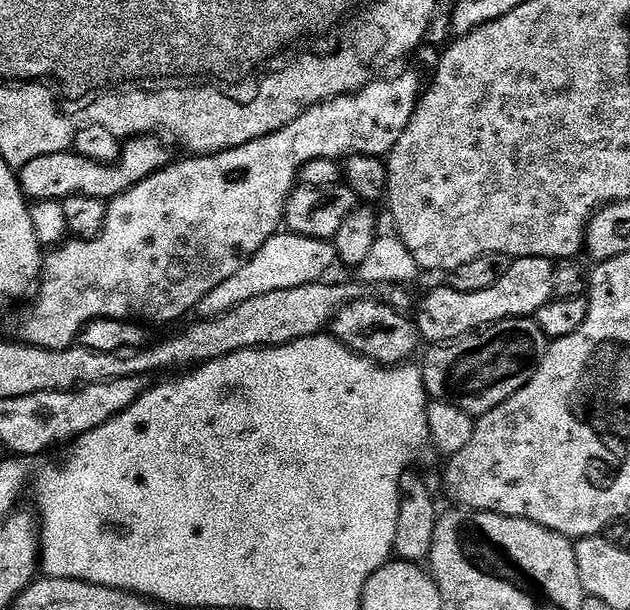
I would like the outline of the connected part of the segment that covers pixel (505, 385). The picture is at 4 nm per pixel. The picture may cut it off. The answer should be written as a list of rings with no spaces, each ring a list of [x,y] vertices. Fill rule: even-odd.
[[[511,317],[475,329],[457,341],[433,344],[422,360],[424,390],[431,400],[454,403],[479,419],[526,387],[549,344],[550,338],[532,317]]]

